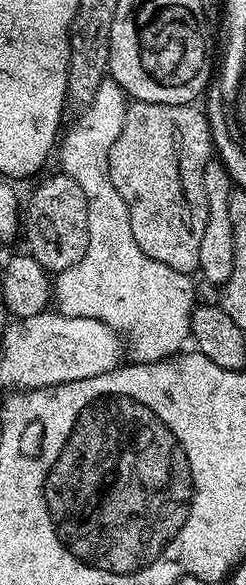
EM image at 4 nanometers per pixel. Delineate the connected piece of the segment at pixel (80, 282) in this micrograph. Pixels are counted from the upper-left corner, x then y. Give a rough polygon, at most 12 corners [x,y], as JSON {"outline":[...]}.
{"outline":[[106,79],[57,151],[87,196],[60,314],[120,334],[132,362],[190,338],[190,274],[139,249],[111,181],[125,91]]}

